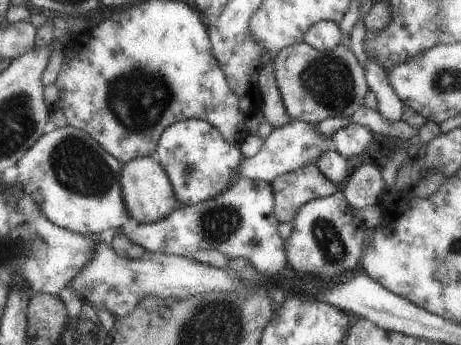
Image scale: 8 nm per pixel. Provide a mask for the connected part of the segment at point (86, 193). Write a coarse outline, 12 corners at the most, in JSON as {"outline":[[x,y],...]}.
{"outline":[[56,127],[16,182],[57,226],[94,236],[130,218],[123,165]]}

